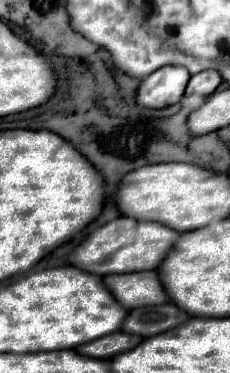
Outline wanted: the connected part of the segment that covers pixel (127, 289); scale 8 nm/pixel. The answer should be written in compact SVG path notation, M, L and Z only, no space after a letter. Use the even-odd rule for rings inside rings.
M157 271L107 275L103 281L115 295L115 299L127 309L169 303L169 297L165 297L165 289L161 289Z

